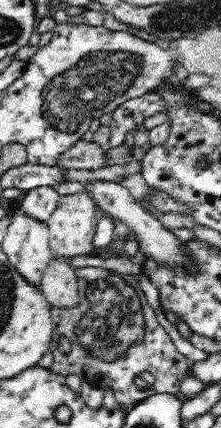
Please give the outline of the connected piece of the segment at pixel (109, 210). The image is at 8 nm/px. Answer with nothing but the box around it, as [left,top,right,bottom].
[83,179,181,263]

